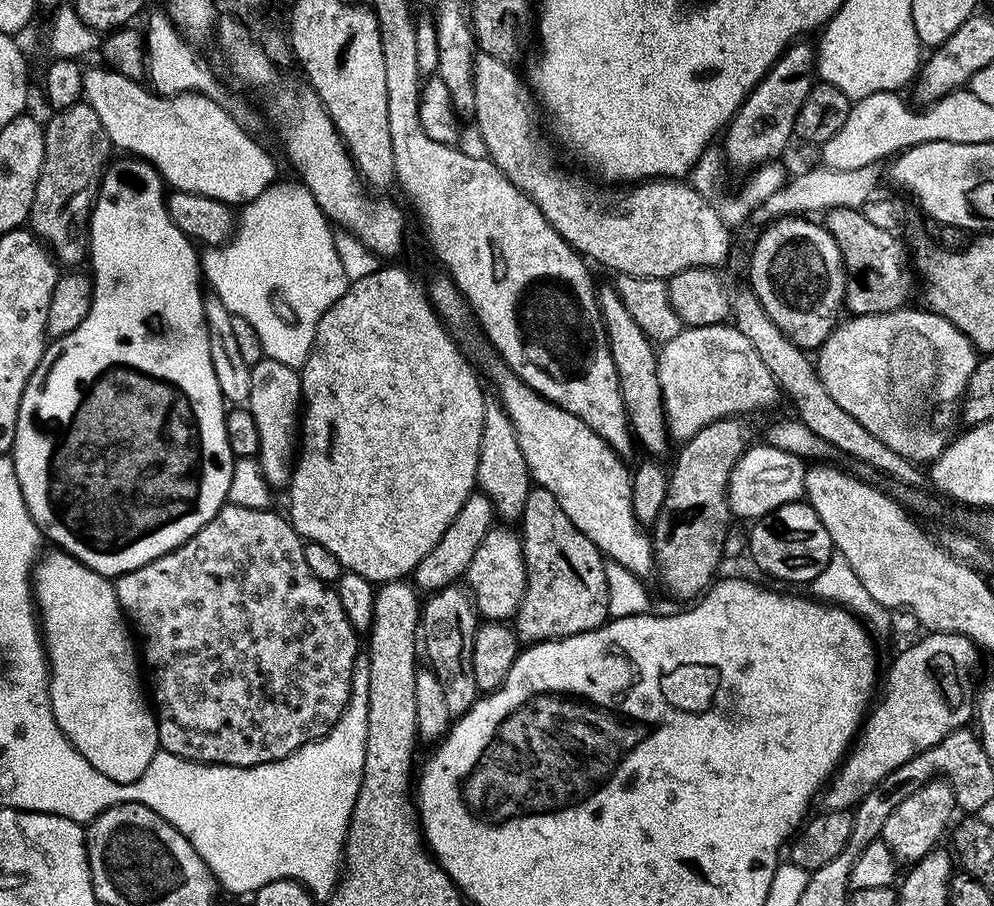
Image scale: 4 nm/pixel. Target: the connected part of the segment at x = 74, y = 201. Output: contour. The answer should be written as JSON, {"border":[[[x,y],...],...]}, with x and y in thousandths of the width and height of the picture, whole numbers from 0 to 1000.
{"border":[[[88,113],[75,115],[61,124],[52,124],[49,129],[44,137],[42,192],[38,192],[38,205],[34,205],[34,223],[28,237],[28,247],[31,257],[61,292],[80,294],[80,290],[86,290],[89,280],[89,241],[97,223],[97,212],[101,209],[105,187],[111,180],[109,167],[113,168],[115,162],[99,127]]]}

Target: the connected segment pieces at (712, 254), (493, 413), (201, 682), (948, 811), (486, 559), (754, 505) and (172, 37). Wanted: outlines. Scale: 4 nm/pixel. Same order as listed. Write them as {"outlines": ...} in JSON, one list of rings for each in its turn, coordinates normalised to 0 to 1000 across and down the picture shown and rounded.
{"outlines":[[[[480,56],[479,65],[475,68],[475,81],[477,82],[477,117],[474,121],[474,127],[479,128],[479,141],[483,145],[483,155],[487,158],[486,167],[489,169],[491,175],[495,177],[500,183],[501,188],[505,188],[505,192],[509,192],[509,196],[513,196],[513,201],[517,201],[517,205],[522,212],[528,212],[537,224],[541,227],[541,232],[549,241],[549,245],[553,245],[553,249],[559,257],[565,262],[569,268],[577,275],[578,278],[584,279],[585,283],[591,285],[593,288],[605,291],[608,296],[613,296],[617,302],[636,304],[642,307],[650,308],[664,308],[669,311],[678,302],[682,302],[691,296],[719,296],[723,297],[724,291],[728,291],[732,287],[732,281],[736,278],[736,260],[733,248],[728,246],[725,242],[721,226],[715,225],[712,222],[713,217],[709,213],[703,212],[702,209],[697,208],[695,202],[689,201],[684,196],[653,196],[647,201],[637,202],[629,212],[607,212],[606,209],[596,209],[594,204],[584,204],[577,195],[571,190],[566,190],[561,182],[555,181],[555,168],[551,164],[551,159],[547,156],[547,150],[543,147],[543,132],[539,129],[540,116],[537,114],[537,107],[528,95],[518,79],[518,74],[509,68],[503,68],[499,63],[494,63],[485,56]]],[[[498,436],[487,438],[487,456],[485,457],[485,488],[481,497],[481,519],[479,532],[482,542],[493,550],[495,564],[504,575],[522,575],[525,563],[529,558],[531,542],[537,538],[537,531],[529,514],[529,506],[525,506],[525,492],[521,492],[521,479],[517,479],[517,468],[503,449]]],[[[226,555],[219,567],[215,567],[215,572],[211,572],[211,576],[207,576],[207,581],[203,581],[186,600],[155,616],[150,623],[139,625],[139,629],[116,637],[115,648],[121,673],[139,703],[143,733],[148,749],[149,746],[153,749],[151,773],[157,788],[157,805],[161,807],[161,826],[184,839],[194,839],[197,843],[226,843],[232,848],[255,848],[286,839],[304,822],[328,811],[350,778],[350,768],[354,764],[354,737],[360,732],[360,699],[352,691],[344,673],[344,664],[340,664],[337,648],[325,645],[312,634],[306,610],[307,597],[294,583],[293,573],[276,564]]],[[[949,859],[935,861],[933,865],[920,872],[920,876],[915,876],[906,885],[899,894],[899,898],[895,898],[895,903],[891,903],[887,925],[891,934],[895,934],[895,938],[901,944],[902,950],[921,951],[943,935],[949,923],[951,926],[959,908],[958,895],[961,897],[963,892],[962,879],[958,875],[957,864]]],[[[496,581],[492,585],[489,594],[485,594],[481,607],[477,607],[477,616],[469,632],[469,649],[477,663],[478,673],[491,687],[514,685],[529,656],[527,597],[511,583],[514,582]]],[[[768,488],[754,493],[734,523],[732,558],[735,568],[749,570],[753,576],[757,576],[764,571],[772,570],[789,556],[802,555],[809,545],[810,520],[810,509],[804,503],[796,503]]],[[[168,12],[148,14],[149,18],[149,35],[144,36],[145,52],[147,54],[147,84],[151,92],[152,100],[160,103],[163,106],[182,105],[185,102],[199,102],[203,105],[216,107],[218,105],[221,93],[213,85],[213,75],[197,58],[196,47],[190,46],[179,34],[176,26],[169,20]]]]}

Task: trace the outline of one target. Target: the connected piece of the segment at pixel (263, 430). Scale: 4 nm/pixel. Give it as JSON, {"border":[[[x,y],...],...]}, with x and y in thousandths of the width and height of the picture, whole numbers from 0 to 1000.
{"border":[[[272,396],[261,397],[253,403],[252,413],[252,439],[248,449],[254,451],[256,466],[260,466],[260,483],[262,485],[262,501],[260,511],[262,521],[275,540],[285,540],[292,529],[292,513],[300,499],[300,456],[304,450],[302,435],[302,412],[297,406],[288,404],[284,400],[276,400]]]}

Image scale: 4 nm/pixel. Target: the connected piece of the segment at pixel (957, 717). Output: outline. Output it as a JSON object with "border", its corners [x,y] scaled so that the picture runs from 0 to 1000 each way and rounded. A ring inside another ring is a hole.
{"border":[[[934,698],[927,706],[919,709],[914,715],[909,715],[897,728],[893,737],[893,747],[888,747],[889,765],[885,768],[885,777],[878,776],[875,785],[870,789],[868,800],[853,831],[844,848],[834,860],[827,883],[839,896],[860,893],[865,882],[891,854],[903,850],[911,841],[921,837],[923,830],[931,830],[938,826],[948,815],[957,808],[963,808],[979,794],[984,767],[983,752],[978,752],[978,741],[982,737],[982,720],[984,712],[975,702],[966,702],[962,698]]]}

